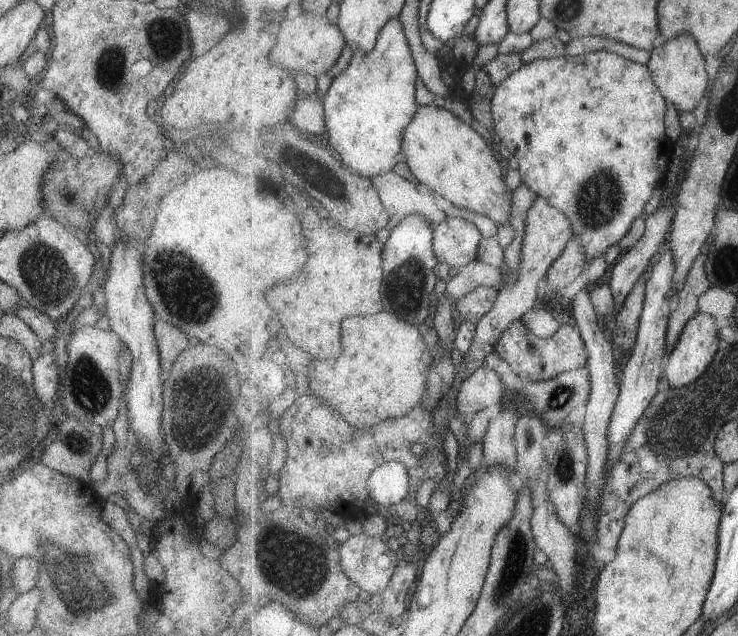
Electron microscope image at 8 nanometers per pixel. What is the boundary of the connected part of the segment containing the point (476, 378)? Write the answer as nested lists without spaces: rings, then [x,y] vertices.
[[[484,364],[462,384],[457,412],[462,416],[474,415],[481,409],[497,406],[506,392],[501,375]]]

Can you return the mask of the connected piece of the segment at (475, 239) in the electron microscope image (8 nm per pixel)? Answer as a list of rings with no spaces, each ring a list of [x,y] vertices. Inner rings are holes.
[[[453,217],[431,224],[434,228],[434,251],[439,262],[460,270],[478,258],[482,237],[473,221]]]

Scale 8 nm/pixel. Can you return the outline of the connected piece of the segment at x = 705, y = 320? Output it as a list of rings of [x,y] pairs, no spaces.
[[[699,311],[689,319],[676,348],[667,354],[665,375],[669,386],[675,388],[691,384],[710,369],[711,363],[715,360],[715,354],[719,352],[718,329],[715,317],[710,314]]]

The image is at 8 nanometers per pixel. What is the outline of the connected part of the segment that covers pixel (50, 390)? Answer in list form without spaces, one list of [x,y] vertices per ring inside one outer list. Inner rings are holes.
[[[51,352],[41,353],[35,360],[32,360],[32,381],[35,392],[37,392],[37,396],[41,396],[45,408],[49,408],[49,410],[53,404],[51,402],[53,396],[59,393],[60,376],[57,369]]]

